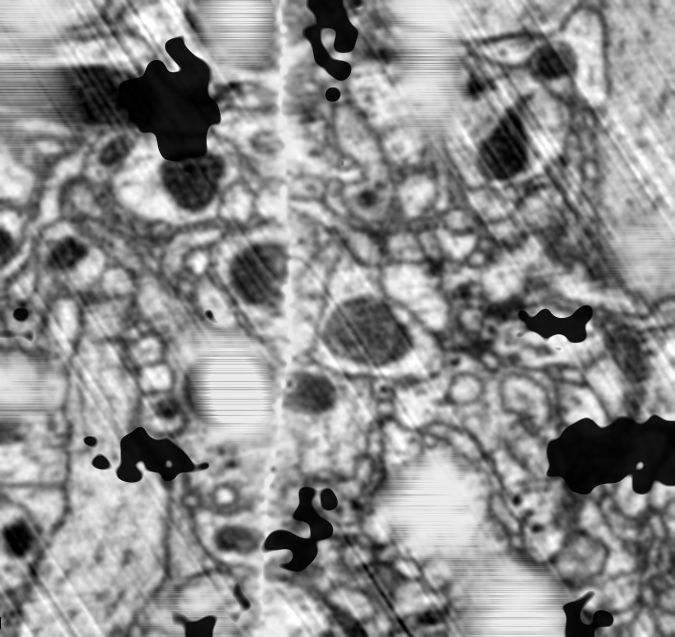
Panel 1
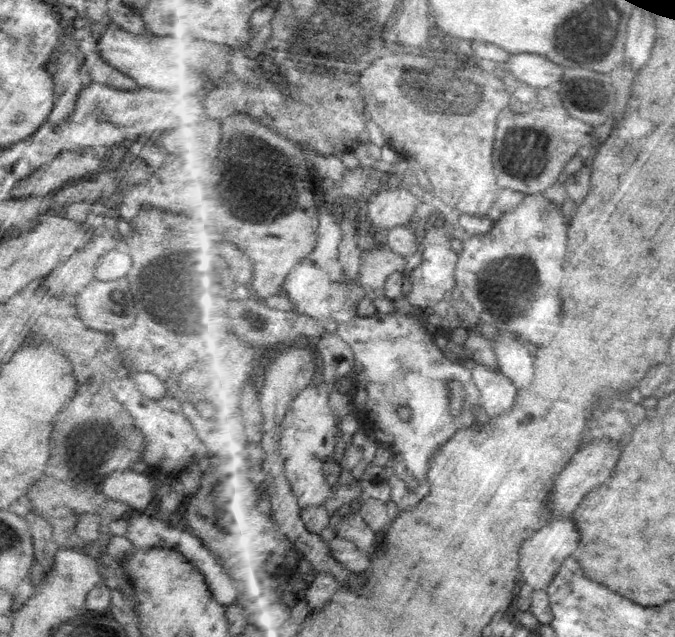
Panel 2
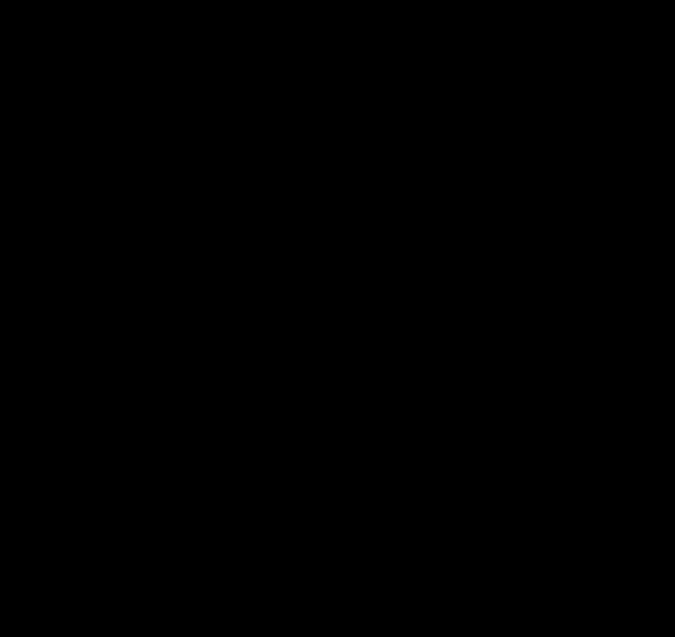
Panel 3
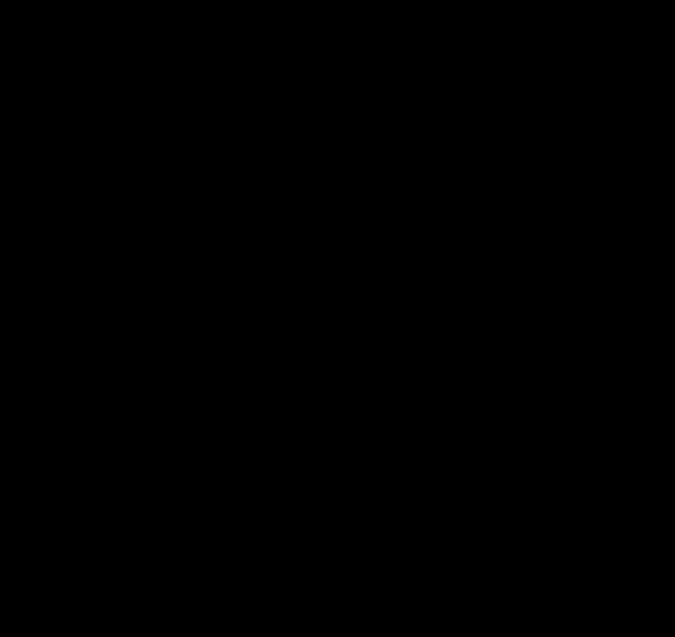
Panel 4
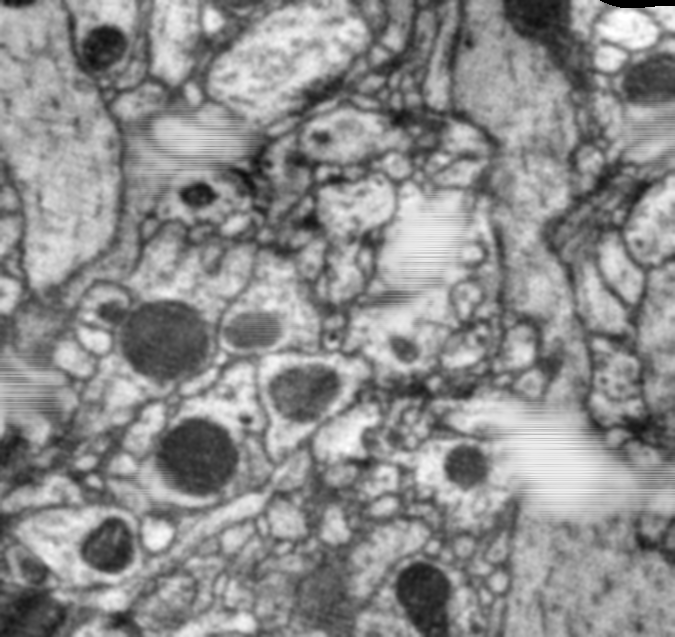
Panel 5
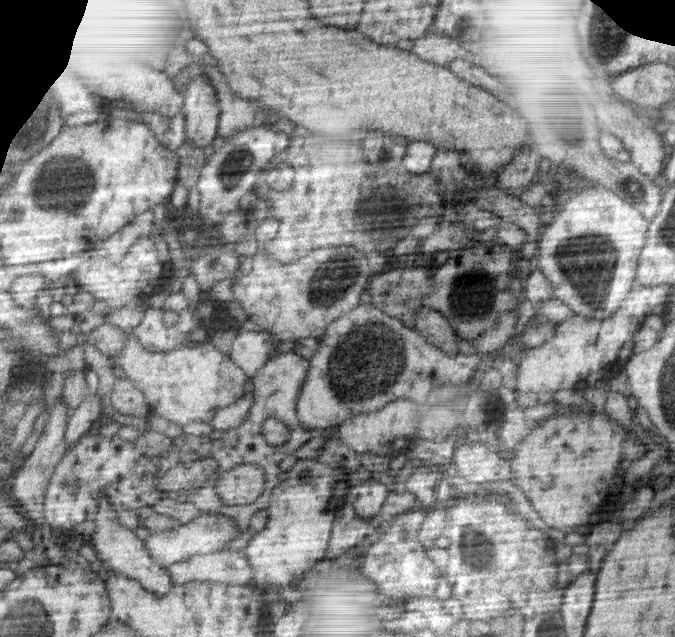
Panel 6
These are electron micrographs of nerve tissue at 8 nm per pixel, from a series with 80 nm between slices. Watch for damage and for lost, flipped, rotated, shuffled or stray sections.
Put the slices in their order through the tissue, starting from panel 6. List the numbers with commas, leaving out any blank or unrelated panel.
6, 1, 5, 2

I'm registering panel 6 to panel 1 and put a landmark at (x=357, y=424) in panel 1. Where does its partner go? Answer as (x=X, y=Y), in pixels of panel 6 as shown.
(x=285, y=319)

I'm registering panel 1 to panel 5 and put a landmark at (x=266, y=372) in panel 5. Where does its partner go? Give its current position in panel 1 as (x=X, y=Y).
(x=327, y=347)

